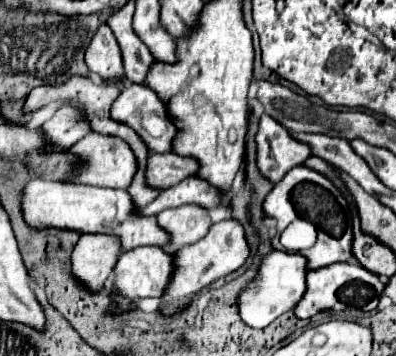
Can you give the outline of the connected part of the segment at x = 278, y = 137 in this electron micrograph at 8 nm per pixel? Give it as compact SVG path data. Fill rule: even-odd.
M266 113L260 117L256 145L258 169L272 183L278 183L286 171L302 165L308 157L312 157L312 151L306 147L306 143L298 143L298 139L294 139L286 127L282 127Z

